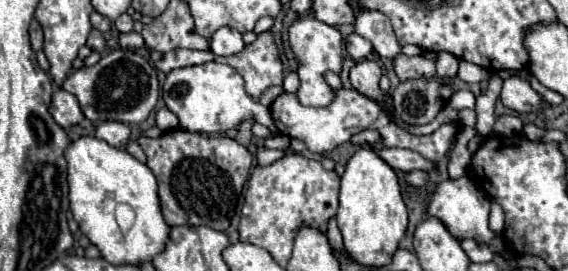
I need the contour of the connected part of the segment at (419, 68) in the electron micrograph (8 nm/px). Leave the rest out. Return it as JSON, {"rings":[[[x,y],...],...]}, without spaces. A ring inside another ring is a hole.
{"rings":[[[396,55],[394,57],[394,71],[400,81],[412,79],[412,77],[436,77],[434,61],[426,57],[408,57],[408,55]]]}

